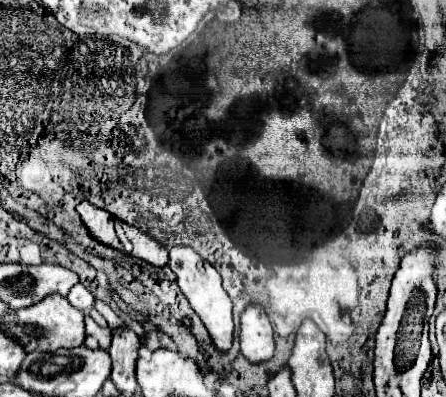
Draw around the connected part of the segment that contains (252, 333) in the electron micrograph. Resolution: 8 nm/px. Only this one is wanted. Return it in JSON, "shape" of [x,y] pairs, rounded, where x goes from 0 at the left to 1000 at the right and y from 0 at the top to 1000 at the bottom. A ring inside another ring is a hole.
{"shape":[[[563,768],[545,783],[536,854],[540,854],[540,894],[549,894],[554,909],[590,914],[612,899],[617,879],[612,824],[599,804],[599,788],[585,773]]]}

